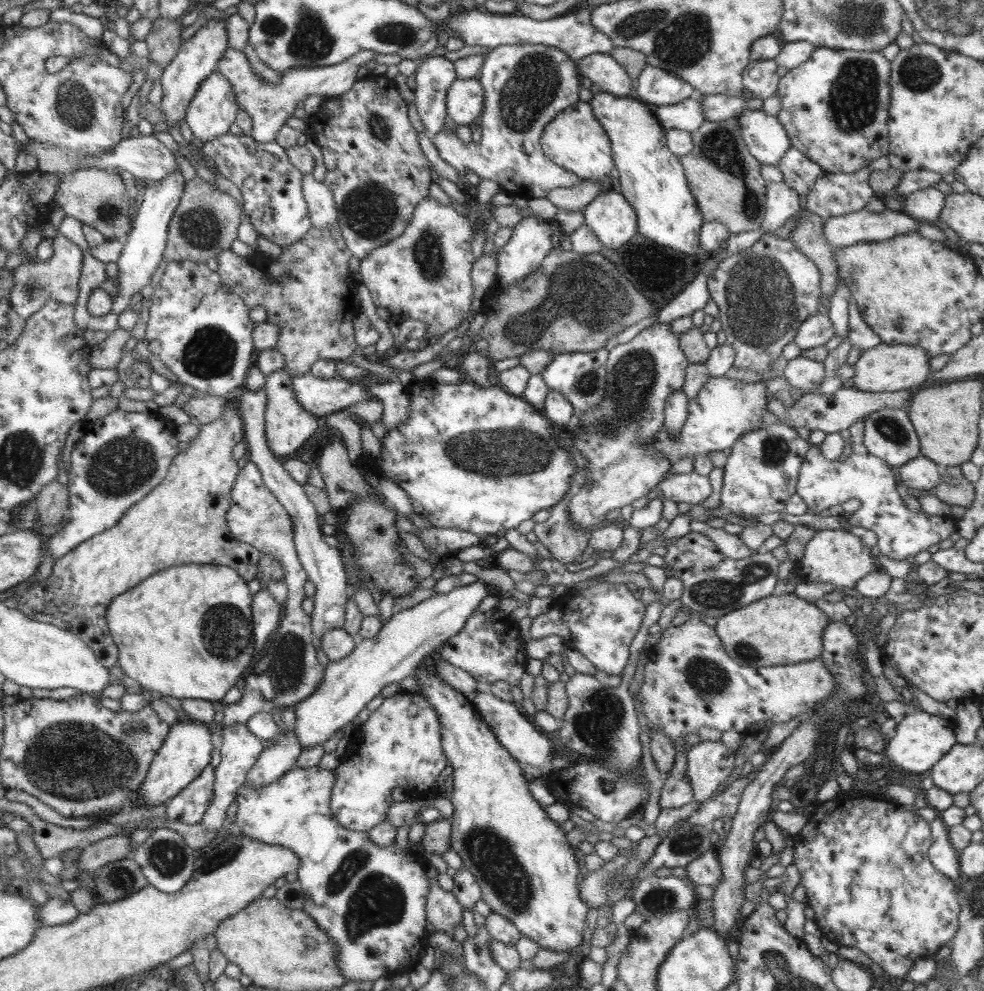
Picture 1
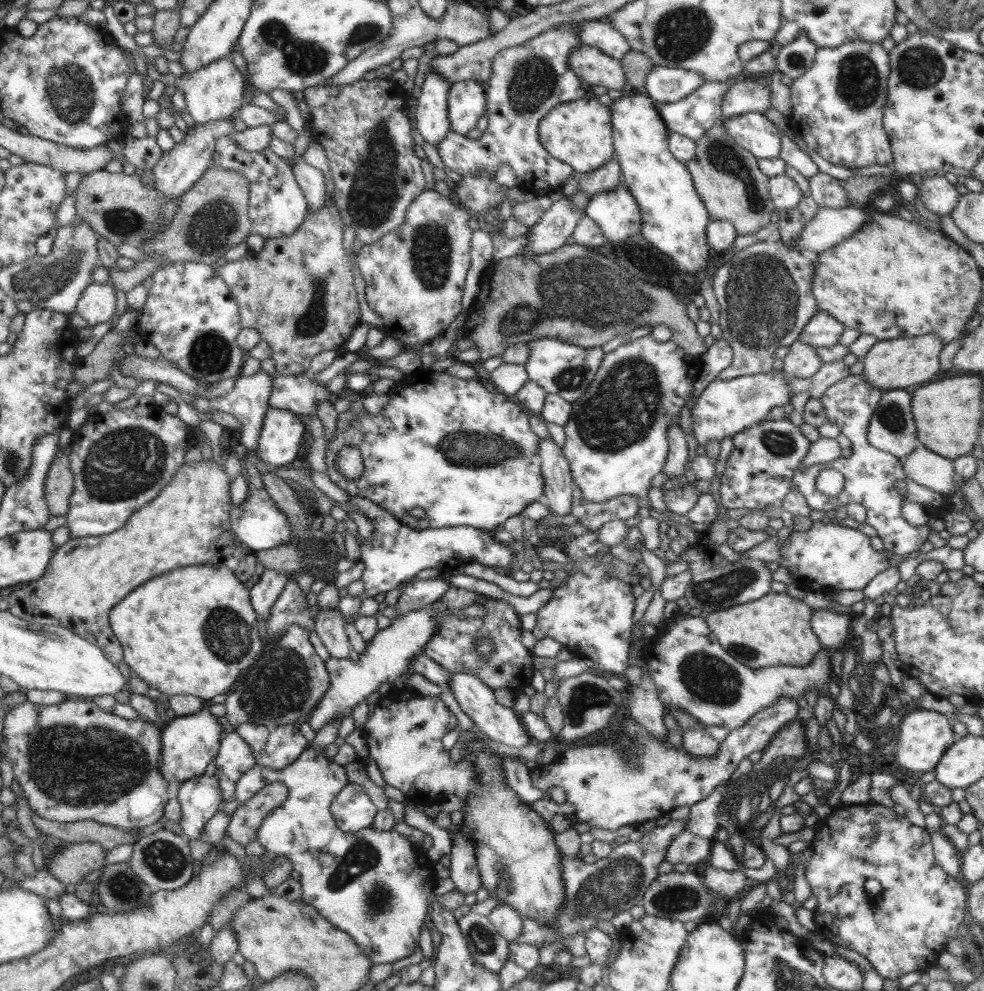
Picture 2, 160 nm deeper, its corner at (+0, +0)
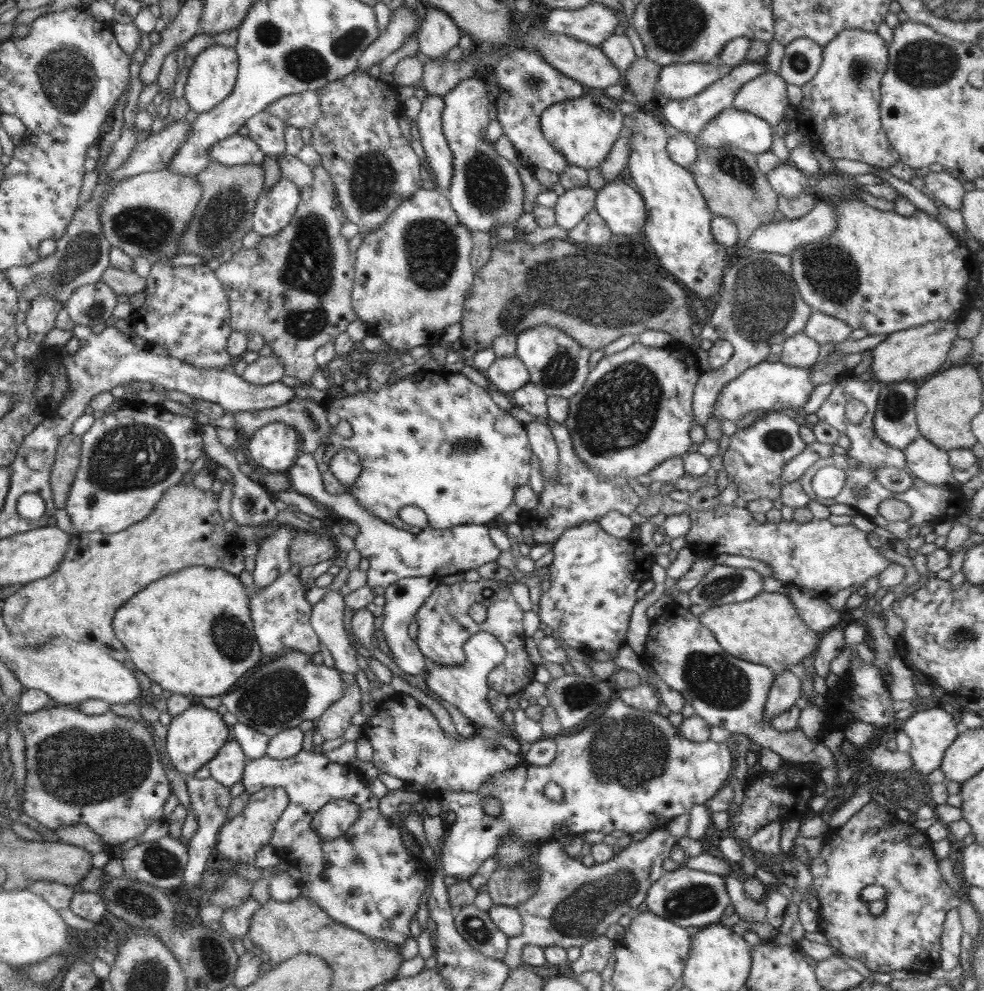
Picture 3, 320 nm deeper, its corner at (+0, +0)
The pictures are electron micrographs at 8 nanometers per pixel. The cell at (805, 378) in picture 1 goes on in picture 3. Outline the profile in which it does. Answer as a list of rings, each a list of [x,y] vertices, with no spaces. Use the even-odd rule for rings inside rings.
[[[796,333],[783,342],[780,362],[788,366],[808,368],[814,366],[820,354],[820,345],[806,333]]]

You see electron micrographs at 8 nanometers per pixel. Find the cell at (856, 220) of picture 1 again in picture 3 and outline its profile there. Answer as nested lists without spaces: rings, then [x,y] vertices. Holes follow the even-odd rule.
[[[817,200],[813,209],[803,217],[790,220],[783,219],[774,221],[767,225],[759,226],[743,243],[746,248],[757,250],[758,252],[776,252],[782,255],[789,255],[794,249],[805,244],[812,244],[825,239],[836,228],[836,213],[834,205]]]

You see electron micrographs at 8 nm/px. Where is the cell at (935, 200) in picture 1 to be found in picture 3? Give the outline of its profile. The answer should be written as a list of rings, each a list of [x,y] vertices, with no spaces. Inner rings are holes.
[[[933,168],[925,177],[925,187],[950,210],[960,210],[965,195],[960,180],[947,170]]]

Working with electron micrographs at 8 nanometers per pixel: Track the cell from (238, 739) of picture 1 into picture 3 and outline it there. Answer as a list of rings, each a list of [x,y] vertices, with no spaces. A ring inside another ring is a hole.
[[[232,740],[224,743],[220,751],[208,763],[210,776],[221,782],[224,786],[231,787],[243,777],[243,772],[248,762],[241,746]]]

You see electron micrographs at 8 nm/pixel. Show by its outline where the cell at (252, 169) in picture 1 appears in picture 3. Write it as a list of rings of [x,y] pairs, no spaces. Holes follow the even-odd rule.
[[[283,176],[266,193],[263,187],[253,209],[253,230],[262,237],[278,234],[292,220],[301,199],[300,193],[300,187]]]

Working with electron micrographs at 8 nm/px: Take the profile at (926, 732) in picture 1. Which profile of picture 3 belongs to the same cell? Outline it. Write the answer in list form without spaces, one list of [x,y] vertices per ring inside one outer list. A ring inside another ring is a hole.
[[[940,707],[913,712],[897,728],[911,738],[908,756],[916,770],[925,775],[940,769],[946,749],[959,735],[955,718]]]

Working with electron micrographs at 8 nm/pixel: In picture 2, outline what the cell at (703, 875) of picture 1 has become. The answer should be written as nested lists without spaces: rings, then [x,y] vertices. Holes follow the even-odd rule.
[[[707,865],[703,881],[710,890],[722,894],[722,896],[727,896],[727,901],[729,901],[729,898],[740,897],[747,888],[747,875],[742,868],[726,871]]]

